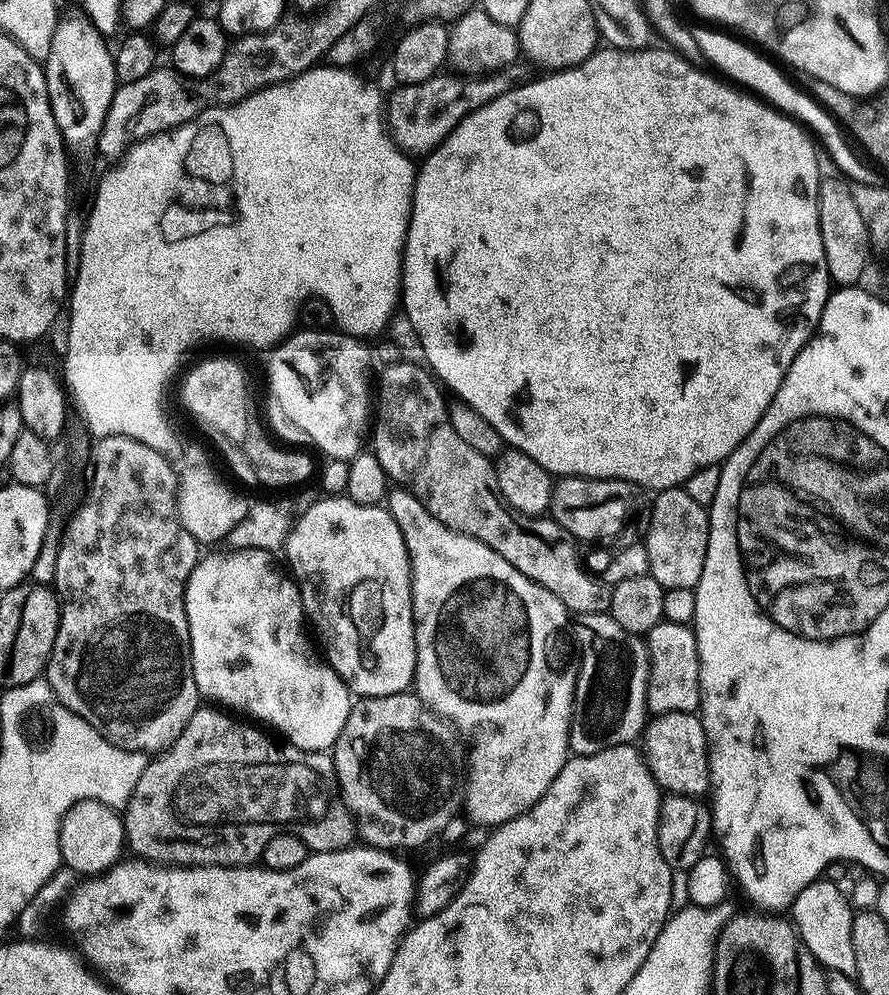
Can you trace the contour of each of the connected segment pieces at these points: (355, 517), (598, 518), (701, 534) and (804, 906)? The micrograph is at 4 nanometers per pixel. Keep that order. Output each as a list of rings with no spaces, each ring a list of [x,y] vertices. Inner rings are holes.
[[[328,494],[325,500],[316,500],[300,517],[295,517],[288,538],[284,542],[283,551],[288,552],[288,564],[291,575],[300,589],[300,601],[304,603],[304,614],[309,625],[316,627],[320,640],[324,643],[323,655],[333,670],[344,679],[349,692],[357,697],[385,696],[409,691],[416,675],[416,623],[412,609],[412,563],[406,550],[406,542],[402,530],[398,530],[398,522],[389,514],[387,507],[377,504],[359,504],[347,494]]]
[[[582,476],[557,479],[552,492],[551,515],[577,541],[608,540],[624,528],[632,512],[633,485],[627,480],[586,480]]]
[[[683,487],[666,488],[655,493],[654,499],[652,517],[648,520],[648,537],[642,540],[644,549],[648,551],[648,571],[665,590],[695,589],[702,578],[702,566],[706,566],[709,509],[694,502]]]
[[[821,878],[806,886],[796,896],[790,909],[790,919],[796,926],[800,941],[814,954],[814,958],[828,972],[837,972],[855,977],[856,959],[854,958],[854,938],[852,937],[852,918],[854,909],[849,897],[828,878]]]

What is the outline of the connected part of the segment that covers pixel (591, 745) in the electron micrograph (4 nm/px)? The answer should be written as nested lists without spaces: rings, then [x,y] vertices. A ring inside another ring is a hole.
[[[585,612],[575,617],[574,624],[575,643],[578,648],[580,643],[584,653],[578,656],[576,701],[572,703],[572,725],[568,731],[569,749],[577,756],[585,756],[639,741],[650,716],[650,658],[645,637],[618,626],[608,612]]]

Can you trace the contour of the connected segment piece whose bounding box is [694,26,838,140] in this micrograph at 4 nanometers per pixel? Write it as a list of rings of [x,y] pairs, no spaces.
[[[716,26],[700,27],[704,28],[697,27],[694,32],[696,41],[702,50],[705,61],[709,65],[712,63],[711,67],[717,73],[723,74],[729,81],[739,85],[741,89],[747,90],[759,99],[771,104],[773,108],[783,112],[785,116],[795,118],[801,125],[811,129],[813,133],[816,131],[822,139],[832,140],[835,138],[836,132],[838,133],[836,119],[819,102],[812,99],[803,87],[796,85],[795,88],[784,77],[785,69],[779,63],[773,62],[763,51],[757,50],[751,43],[737,38],[731,31],[721,30]]]

